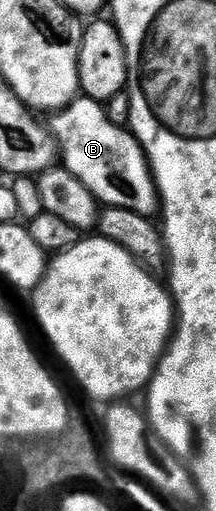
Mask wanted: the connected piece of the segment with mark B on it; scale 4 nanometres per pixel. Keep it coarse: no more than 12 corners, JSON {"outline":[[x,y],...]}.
{"outline":[[80,95],[53,116],[63,168],[105,206],[155,214],[135,136]]}

